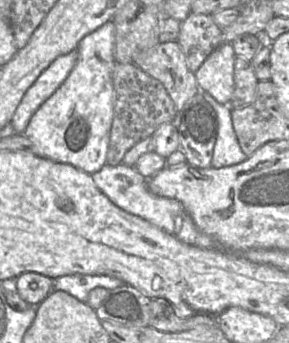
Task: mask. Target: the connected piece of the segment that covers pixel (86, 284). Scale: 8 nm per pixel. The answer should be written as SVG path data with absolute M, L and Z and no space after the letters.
M69 274L54 279L53 290L64 291L82 303L87 303L88 295L96 287L108 290L121 287L125 283L109 275Z

